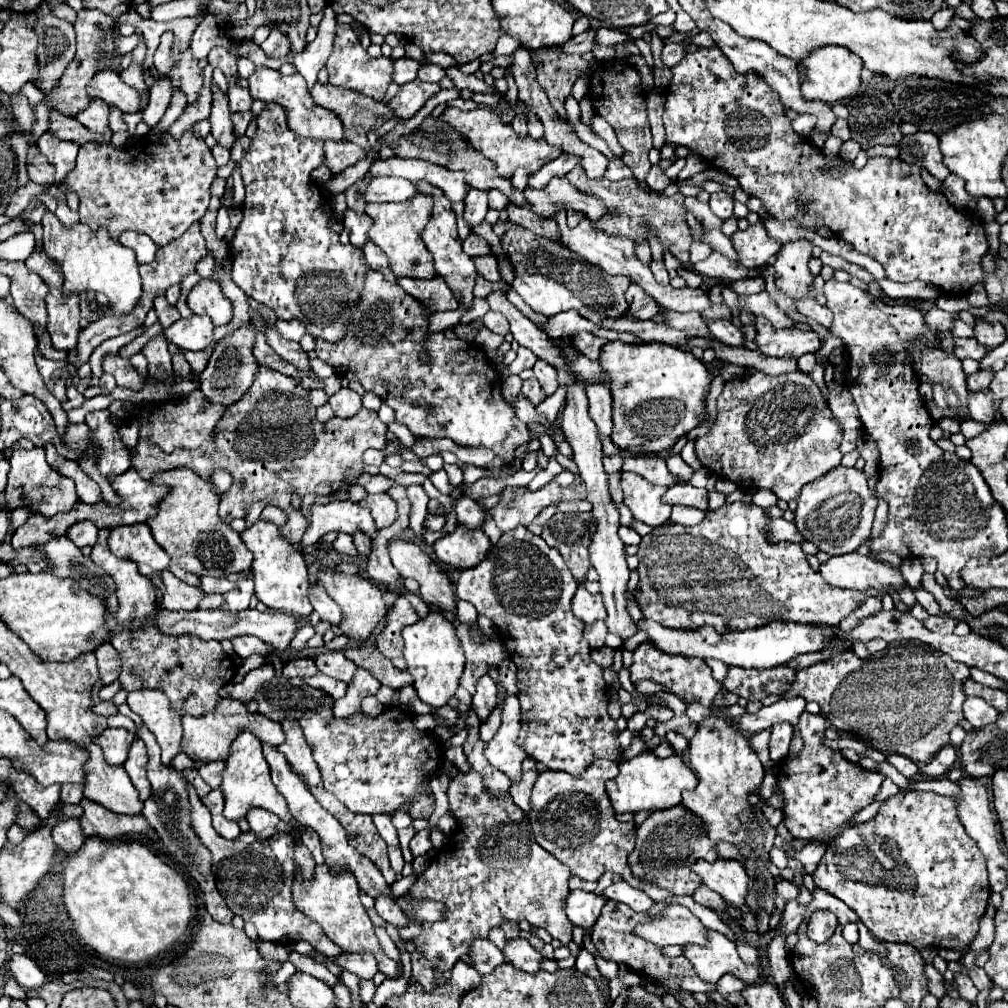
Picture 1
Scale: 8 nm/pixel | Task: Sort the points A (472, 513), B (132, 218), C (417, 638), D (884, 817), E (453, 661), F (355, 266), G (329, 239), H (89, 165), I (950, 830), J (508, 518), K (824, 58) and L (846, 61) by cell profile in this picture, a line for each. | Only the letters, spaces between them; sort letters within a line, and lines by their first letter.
A
B H
C E
D I
F G
J
K L

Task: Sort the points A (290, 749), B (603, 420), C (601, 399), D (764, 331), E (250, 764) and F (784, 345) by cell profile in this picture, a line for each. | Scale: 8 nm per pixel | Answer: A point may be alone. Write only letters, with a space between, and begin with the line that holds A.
A
B C
D F
E

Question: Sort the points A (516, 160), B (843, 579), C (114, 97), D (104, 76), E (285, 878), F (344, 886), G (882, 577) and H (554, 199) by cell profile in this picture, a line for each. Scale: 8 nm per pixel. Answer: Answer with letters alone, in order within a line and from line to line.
A
B G
C D
E
F
H

